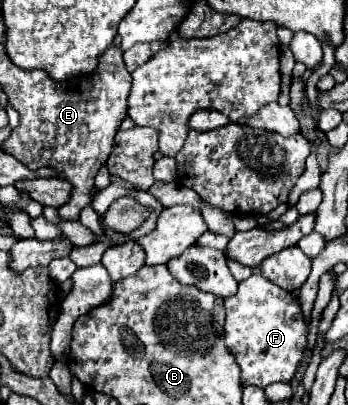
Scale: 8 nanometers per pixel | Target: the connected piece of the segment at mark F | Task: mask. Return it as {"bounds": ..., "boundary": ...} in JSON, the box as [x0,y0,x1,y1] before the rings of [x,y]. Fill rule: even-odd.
{"bounds":[225,274,307,388],"boundary":[[[253,274],[239,284],[235,296],[225,300],[225,308],[225,342],[241,366],[241,384],[255,384],[265,388],[273,382],[293,380],[307,344],[297,296],[275,286],[265,276]]]}

